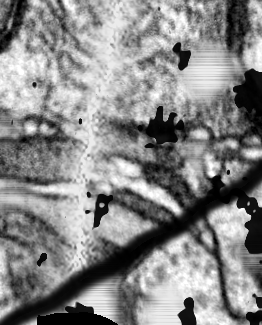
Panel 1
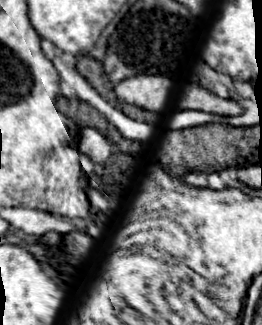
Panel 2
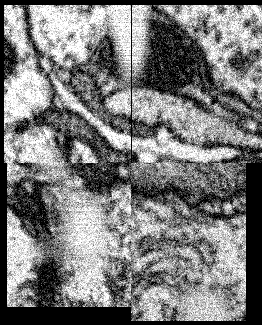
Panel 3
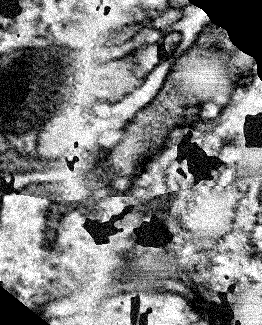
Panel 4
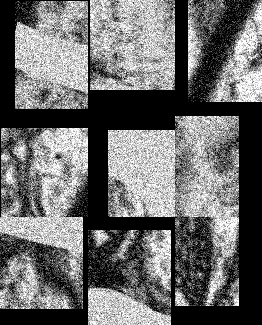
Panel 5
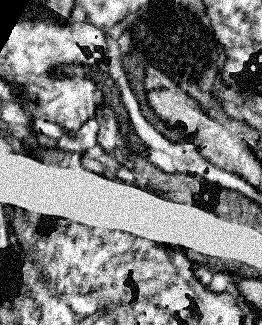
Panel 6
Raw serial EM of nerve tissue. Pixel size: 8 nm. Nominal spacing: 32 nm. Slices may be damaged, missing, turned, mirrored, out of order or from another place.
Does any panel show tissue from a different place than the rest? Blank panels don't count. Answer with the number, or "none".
5

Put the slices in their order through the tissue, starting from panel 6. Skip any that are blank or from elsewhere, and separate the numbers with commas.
6, 1, 4, 3, 2

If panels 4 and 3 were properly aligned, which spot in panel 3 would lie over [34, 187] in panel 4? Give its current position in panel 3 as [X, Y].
[76, 119]

